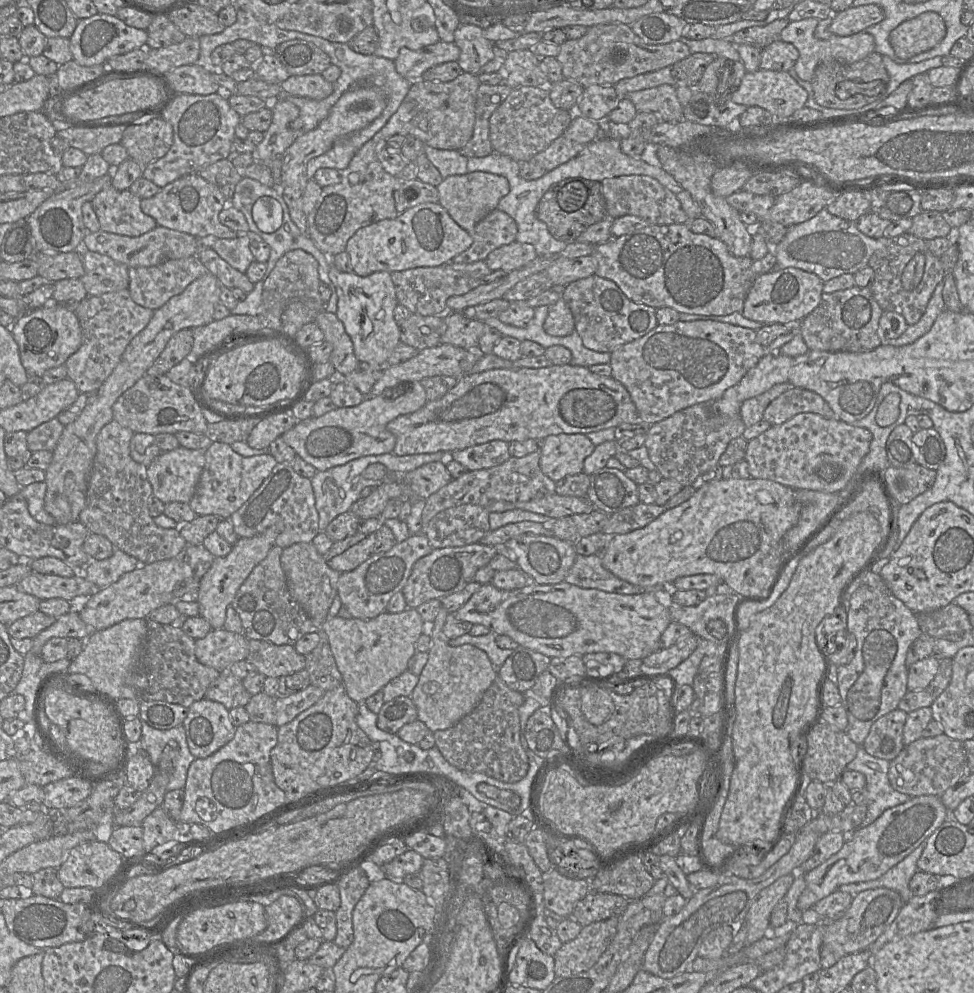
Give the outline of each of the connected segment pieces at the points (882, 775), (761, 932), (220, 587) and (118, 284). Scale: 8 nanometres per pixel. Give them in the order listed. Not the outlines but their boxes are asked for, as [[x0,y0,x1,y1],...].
[[846,747,911,826],[746,874,794,945],[195,523,282,629],[80,248,128,296]]

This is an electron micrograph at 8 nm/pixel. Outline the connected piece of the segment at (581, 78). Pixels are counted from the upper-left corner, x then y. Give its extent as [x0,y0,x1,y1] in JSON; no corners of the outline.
[556,23,691,88]

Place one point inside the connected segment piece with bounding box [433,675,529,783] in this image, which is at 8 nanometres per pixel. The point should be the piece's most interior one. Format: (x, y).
(487, 741)

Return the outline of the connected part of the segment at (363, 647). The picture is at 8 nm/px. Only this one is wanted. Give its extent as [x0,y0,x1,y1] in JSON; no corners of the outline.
[319,608,433,703]

